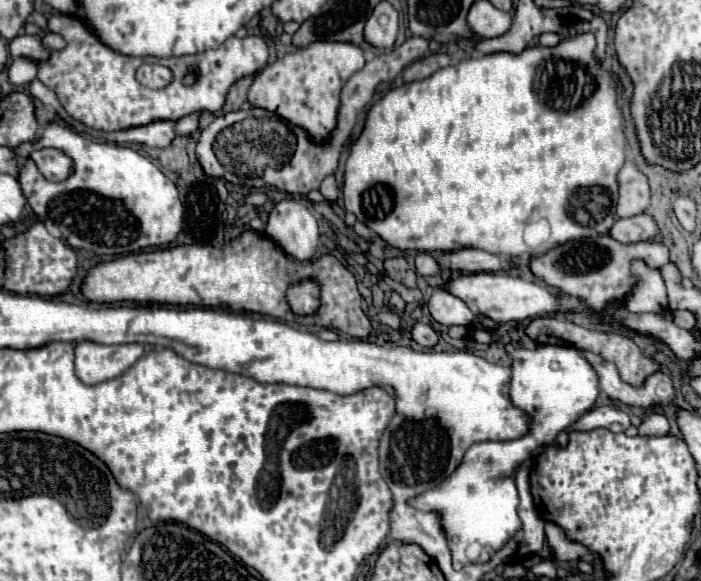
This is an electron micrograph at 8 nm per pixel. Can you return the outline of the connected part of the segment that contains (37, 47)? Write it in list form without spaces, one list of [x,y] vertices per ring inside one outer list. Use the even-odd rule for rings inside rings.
[[[27,34],[13,38],[9,44],[9,52],[13,58],[25,56],[25,58],[31,58],[37,62],[49,58],[49,50],[41,44],[41,38],[39,36],[27,36]]]

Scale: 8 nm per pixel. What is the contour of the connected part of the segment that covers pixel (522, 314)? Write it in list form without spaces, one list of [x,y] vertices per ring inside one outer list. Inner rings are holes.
[[[477,272],[477,274],[457,274],[451,280],[447,280],[445,290],[449,294],[455,294],[459,300],[467,302],[469,310],[477,316],[487,316],[495,320],[497,324],[511,322],[511,320],[525,320],[525,318],[537,318],[541,314],[551,314],[557,310],[581,310],[585,312],[585,304],[579,298],[559,294],[553,296],[545,286],[527,282],[523,278],[505,276],[501,272]]]

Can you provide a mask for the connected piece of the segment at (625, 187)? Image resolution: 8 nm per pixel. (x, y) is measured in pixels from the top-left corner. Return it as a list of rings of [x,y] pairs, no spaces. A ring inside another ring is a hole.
[[[627,160],[619,172],[619,202],[617,202],[617,216],[637,216],[645,212],[651,202],[651,190],[647,176]]]

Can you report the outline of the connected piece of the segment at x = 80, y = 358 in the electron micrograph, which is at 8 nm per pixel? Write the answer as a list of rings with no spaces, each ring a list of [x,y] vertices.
[[[79,342],[75,344],[75,374],[85,384],[99,384],[121,376],[141,356],[141,344],[105,346],[97,342]]]

